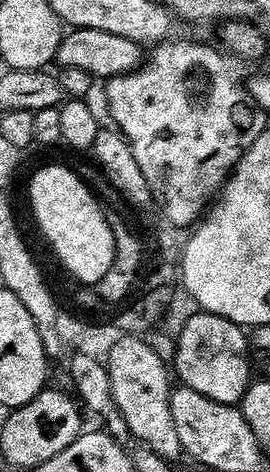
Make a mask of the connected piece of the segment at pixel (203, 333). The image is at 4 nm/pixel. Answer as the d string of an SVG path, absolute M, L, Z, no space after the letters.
M198 313L189 317L177 335L175 367L182 386L197 389L205 397L222 403L238 404L252 382L251 367L243 354L249 351L244 328L220 315Z

